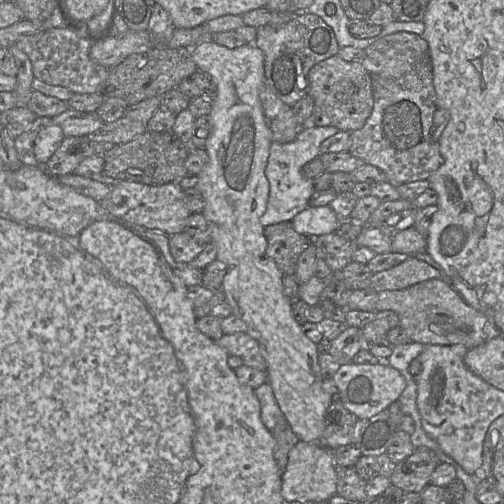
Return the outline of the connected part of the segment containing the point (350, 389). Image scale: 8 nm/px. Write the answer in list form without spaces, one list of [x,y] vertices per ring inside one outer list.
[[[388,361],[379,364],[355,364],[353,362],[341,365],[333,380],[339,390],[340,400],[351,413],[360,420],[371,418],[396,402],[404,389],[406,380]]]

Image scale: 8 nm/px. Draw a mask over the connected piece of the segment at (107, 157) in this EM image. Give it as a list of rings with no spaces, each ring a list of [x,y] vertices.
[[[147,130],[133,140],[107,150],[103,155],[103,174],[118,180],[147,185],[178,183],[187,175],[185,161],[190,147],[185,145],[172,131],[151,132]]]

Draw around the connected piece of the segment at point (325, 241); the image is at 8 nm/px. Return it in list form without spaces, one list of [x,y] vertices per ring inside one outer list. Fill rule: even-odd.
[[[335,232],[315,237],[313,244],[317,258],[322,258],[332,271],[342,271],[352,261],[356,248],[354,241],[346,240]]]

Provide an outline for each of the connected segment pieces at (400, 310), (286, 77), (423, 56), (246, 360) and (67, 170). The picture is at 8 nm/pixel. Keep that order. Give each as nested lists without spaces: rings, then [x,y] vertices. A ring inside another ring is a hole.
[[[445,278],[423,281],[403,290],[379,292],[376,312],[386,310],[398,314],[399,326],[413,342],[424,345],[461,344],[473,349],[488,340],[486,316],[466,303]]]
[[[301,13],[281,26],[264,25],[257,28],[254,43],[264,53],[266,85],[291,107],[309,93],[310,69],[337,55],[340,49],[331,27],[321,17],[310,13]]]
[[[412,32],[389,34],[365,49],[362,64],[371,77],[374,105],[365,125],[351,132],[348,152],[380,169],[395,187],[427,180],[444,162],[439,142],[431,139],[437,107],[427,42]]]
[[[247,332],[223,335],[215,342],[226,349],[230,356],[240,357],[243,365],[259,371],[267,371],[267,363],[261,354],[258,341]]]
[[[88,136],[65,137],[44,166],[53,177],[71,174],[86,158],[95,155],[94,143]]]

